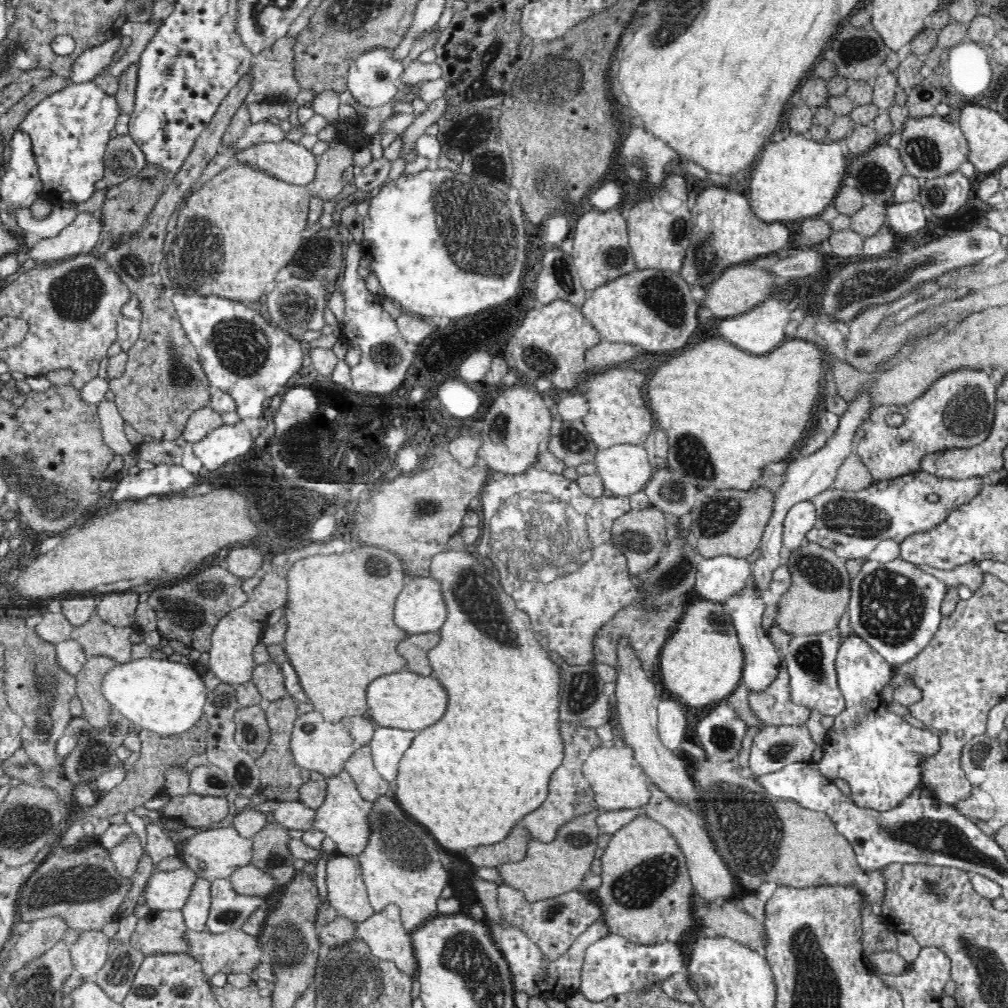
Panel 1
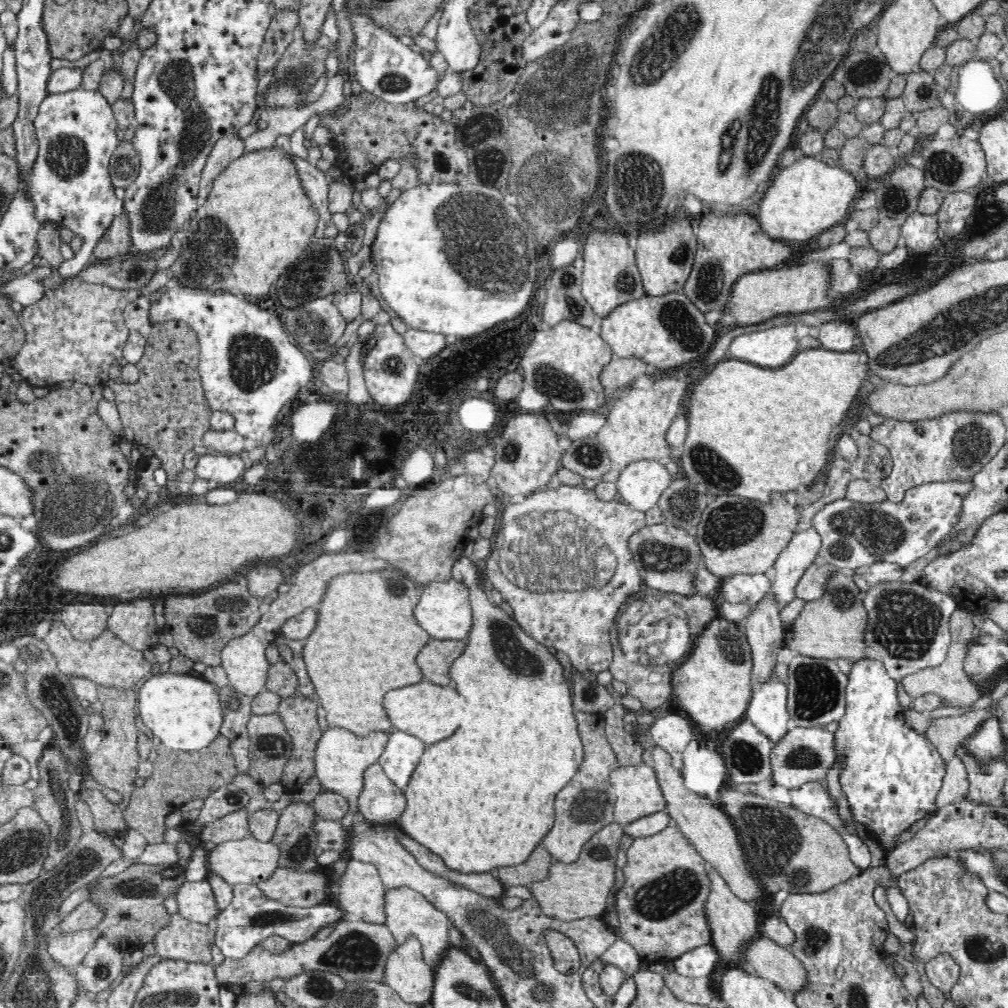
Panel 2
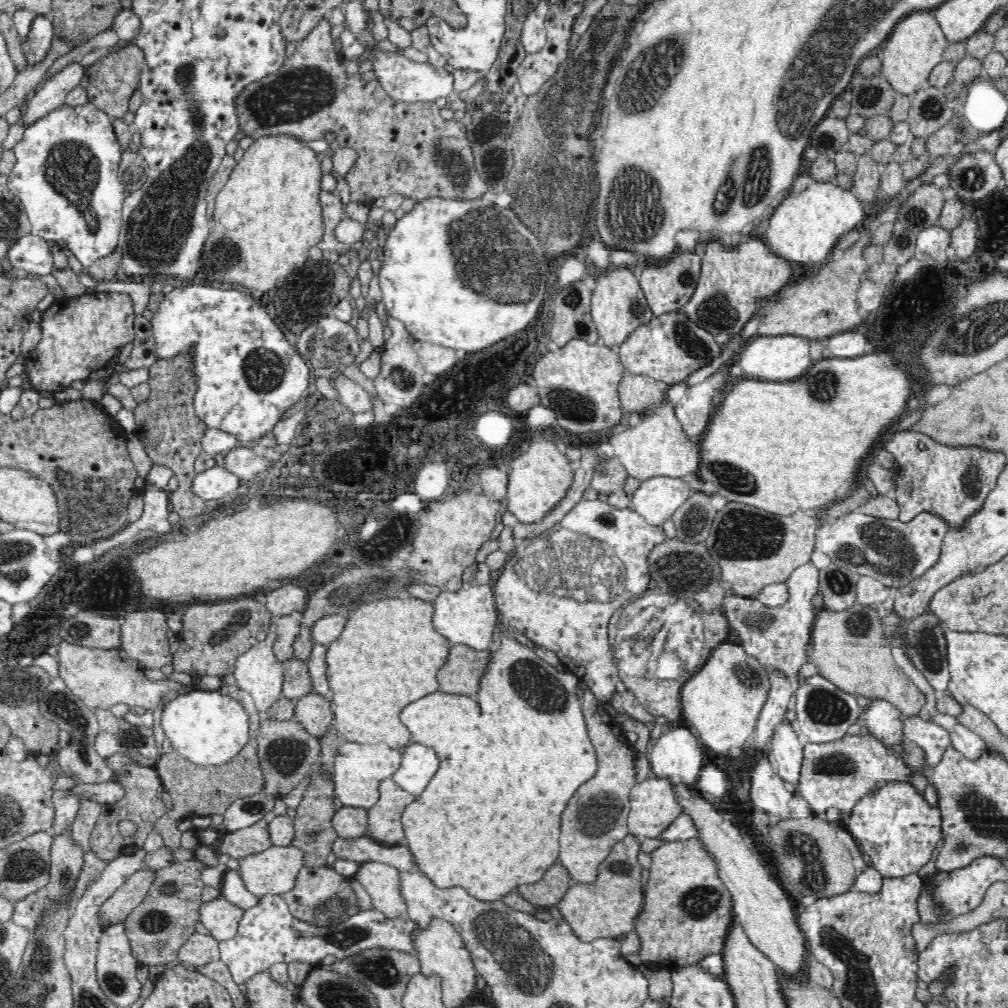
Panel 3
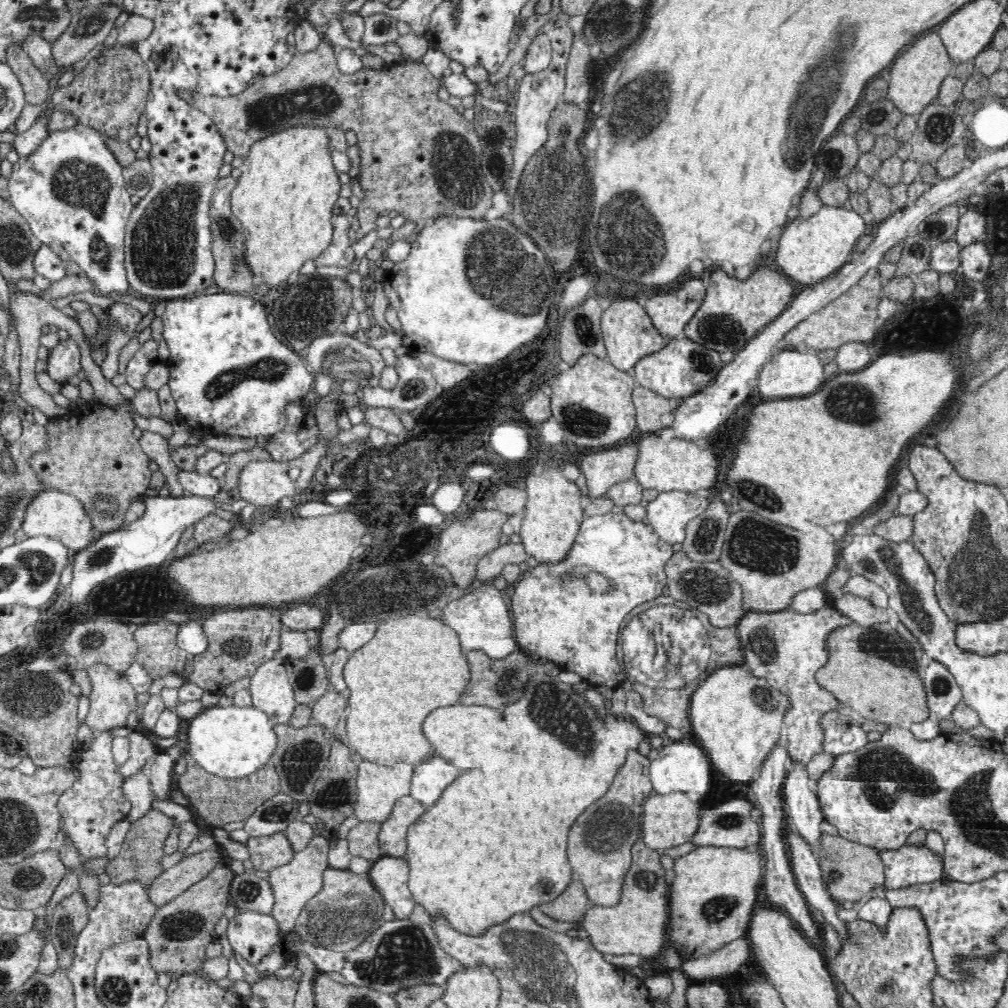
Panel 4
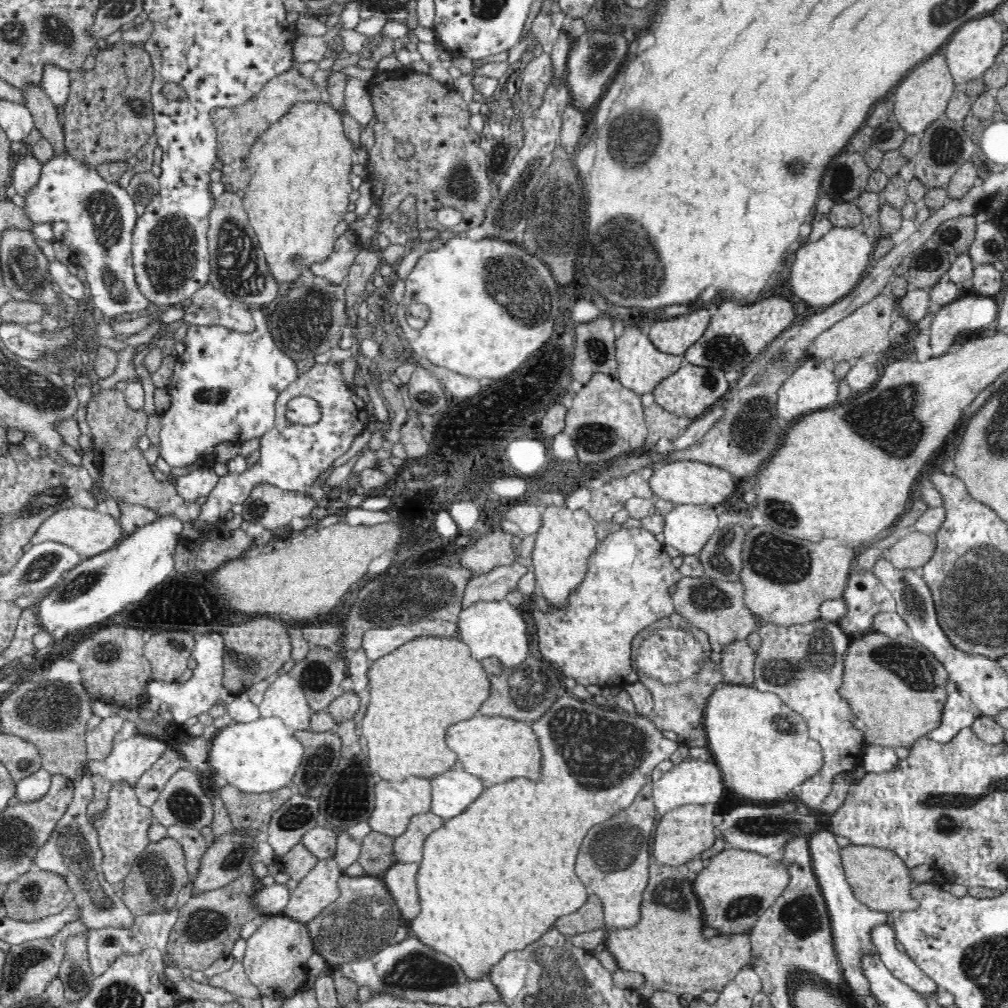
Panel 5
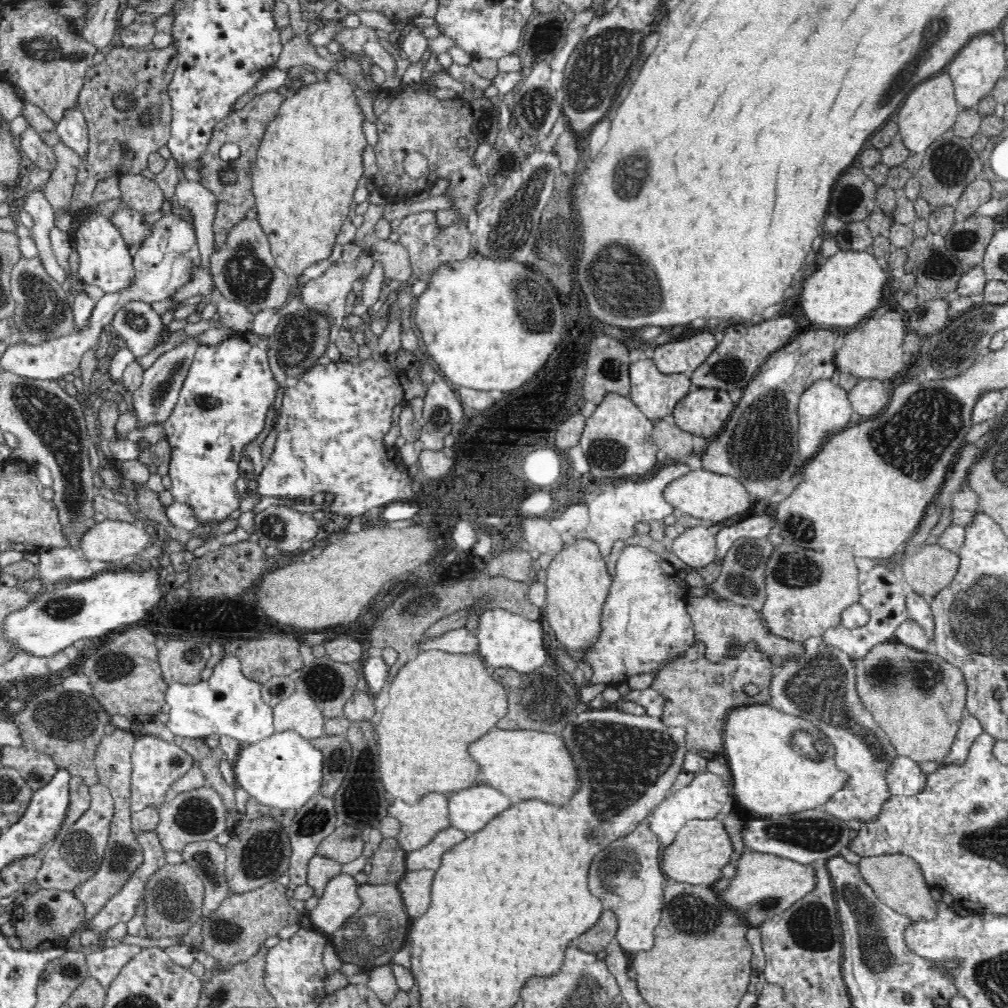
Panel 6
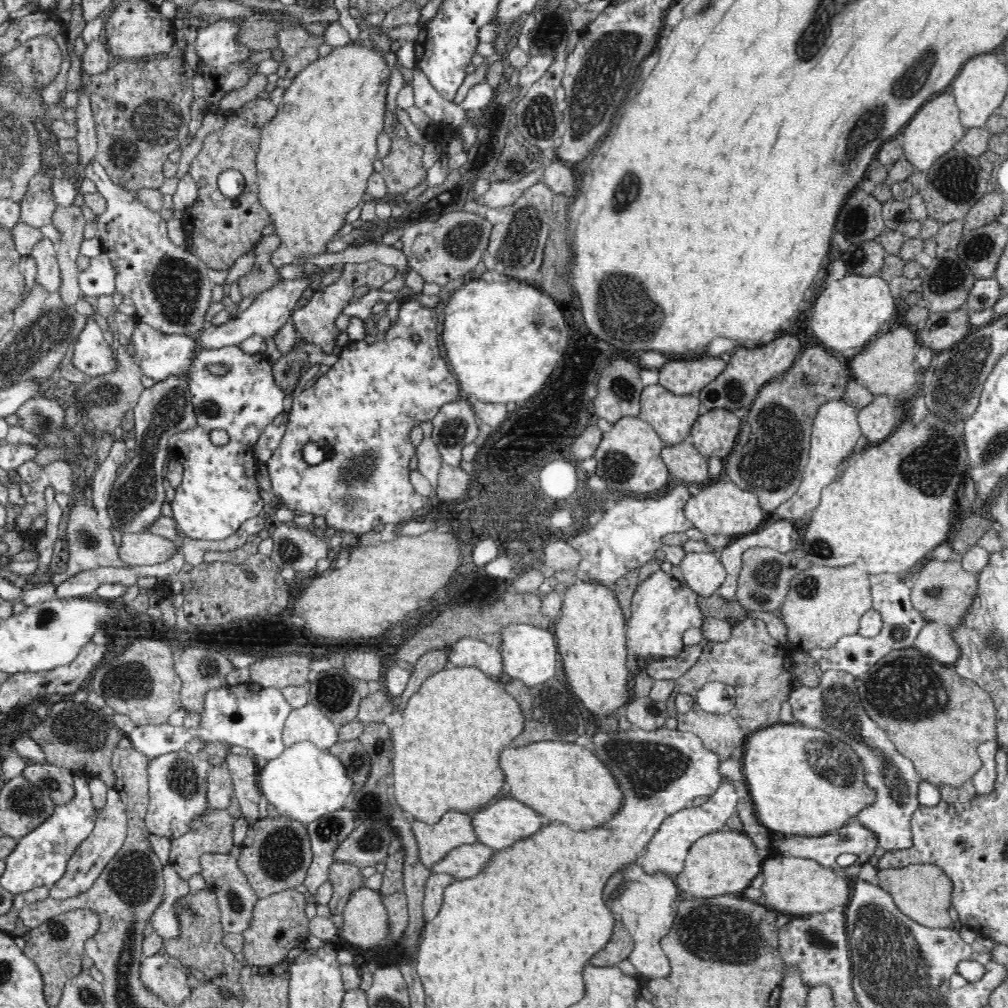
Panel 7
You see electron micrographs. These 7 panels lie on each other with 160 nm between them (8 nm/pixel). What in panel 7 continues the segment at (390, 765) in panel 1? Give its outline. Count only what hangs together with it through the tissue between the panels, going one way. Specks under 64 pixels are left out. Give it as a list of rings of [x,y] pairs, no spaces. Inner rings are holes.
[[[505,795],[479,807],[477,811],[470,814],[470,820],[471,830],[474,830],[475,838],[478,838],[480,843],[487,844],[491,850],[500,850],[500,848],[510,846],[510,843],[518,837],[531,835],[547,819],[519,800]]]

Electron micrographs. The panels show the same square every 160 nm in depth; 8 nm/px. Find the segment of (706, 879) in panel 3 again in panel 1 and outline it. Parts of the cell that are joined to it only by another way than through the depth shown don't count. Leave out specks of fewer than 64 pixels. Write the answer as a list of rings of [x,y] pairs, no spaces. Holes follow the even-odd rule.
[[[641,813],[633,816],[616,829],[616,834],[612,836],[606,848],[606,856],[602,856],[600,862],[602,862],[602,886],[598,888],[596,898],[600,898],[601,911],[604,914],[605,923],[609,925],[610,933],[619,934],[636,944],[652,946],[662,942],[674,944],[688,929],[696,926],[692,917],[692,905],[690,905],[695,888],[688,875],[686,857],[666,827]]]

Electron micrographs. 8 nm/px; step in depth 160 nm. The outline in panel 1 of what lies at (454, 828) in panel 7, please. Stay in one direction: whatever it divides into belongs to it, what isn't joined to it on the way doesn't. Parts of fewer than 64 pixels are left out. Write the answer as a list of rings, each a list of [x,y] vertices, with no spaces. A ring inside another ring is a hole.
[[[316,710],[307,714],[298,712],[290,732],[292,755],[302,768],[332,776],[345,769],[347,758],[356,748],[364,744],[370,746],[375,728],[376,725],[370,718],[350,718],[346,724],[338,724]]]

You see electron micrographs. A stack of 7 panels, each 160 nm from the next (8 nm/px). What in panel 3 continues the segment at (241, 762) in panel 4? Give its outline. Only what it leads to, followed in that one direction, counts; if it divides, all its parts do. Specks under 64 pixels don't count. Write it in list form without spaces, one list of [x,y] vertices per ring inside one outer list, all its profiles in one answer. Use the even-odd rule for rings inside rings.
[[[192,690],[176,696],[160,714],[160,720],[166,724],[162,726],[165,738],[170,740],[178,754],[196,765],[214,766],[232,760],[250,742],[250,720],[246,712],[240,702],[228,694],[224,695],[221,690]]]

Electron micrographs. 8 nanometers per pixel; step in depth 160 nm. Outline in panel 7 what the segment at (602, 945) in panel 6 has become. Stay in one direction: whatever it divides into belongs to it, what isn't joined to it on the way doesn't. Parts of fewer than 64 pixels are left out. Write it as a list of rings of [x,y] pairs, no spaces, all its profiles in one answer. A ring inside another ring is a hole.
[[[615,920],[612,938],[608,944],[598,950],[588,962],[592,965],[614,965],[620,964],[622,960],[628,959],[631,951],[631,934],[626,930],[622,921]]]

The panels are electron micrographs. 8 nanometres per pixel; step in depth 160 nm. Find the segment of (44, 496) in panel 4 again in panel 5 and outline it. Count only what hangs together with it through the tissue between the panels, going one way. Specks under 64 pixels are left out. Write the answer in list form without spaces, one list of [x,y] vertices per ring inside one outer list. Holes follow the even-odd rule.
[[[75,506],[56,512],[52,518],[46,518],[36,530],[34,536],[32,536],[32,545],[46,541],[61,542],[73,548],[82,558],[106,552],[122,536],[123,531],[120,522],[108,513]],[[36,530],[38,530],[38,534],[36,534]]]

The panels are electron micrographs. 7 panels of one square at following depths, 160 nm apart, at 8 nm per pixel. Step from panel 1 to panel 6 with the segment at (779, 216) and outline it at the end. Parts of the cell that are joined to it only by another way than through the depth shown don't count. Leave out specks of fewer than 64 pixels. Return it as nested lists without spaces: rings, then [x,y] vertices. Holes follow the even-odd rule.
[[[838,252],[836,256],[826,262],[822,270],[816,270],[812,276],[806,278],[804,282],[804,310],[808,314],[808,320],[812,323],[822,325],[841,325],[846,332],[854,325],[858,325],[875,309],[883,308],[880,306],[885,299],[886,288],[889,286],[890,277],[888,273],[882,271],[878,260],[872,256],[871,252]]]

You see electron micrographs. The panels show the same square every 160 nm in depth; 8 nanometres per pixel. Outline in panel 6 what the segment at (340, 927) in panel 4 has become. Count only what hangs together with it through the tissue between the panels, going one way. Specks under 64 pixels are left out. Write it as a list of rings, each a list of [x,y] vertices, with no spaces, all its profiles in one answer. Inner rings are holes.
[[[367,882],[358,886],[358,895],[362,898],[362,906],[356,914],[348,918],[339,930],[325,935],[343,963],[359,966],[369,977],[374,967],[391,965],[394,954],[407,943],[407,923],[410,920],[397,885]]]

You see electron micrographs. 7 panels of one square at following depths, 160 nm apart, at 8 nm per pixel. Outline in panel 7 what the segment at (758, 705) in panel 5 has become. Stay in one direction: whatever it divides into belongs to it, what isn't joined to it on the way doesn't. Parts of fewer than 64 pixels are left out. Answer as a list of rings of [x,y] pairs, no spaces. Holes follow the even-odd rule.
[[[802,723],[795,724],[776,724],[772,728],[762,728],[754,732],[748,740],[746,740],[746,754],[744,754],[744,776],[746,776],[746,784],[748,784],[748,792],[752,796],[754,808],[758,818],[762,820],[763,826],[770,830],[773,834],[780,837],[826,837],[834,830],[840,830],[844,824],[848,824],[856,812],[859,812],[864,805],[869,805],[873,799],[873,790],[864,784],[863,766],[859,763],[858,755],[852,752],[848,744],[842,742],[838,738],[827,734],[822,730],[812,730],[812,728],[802,726]]]

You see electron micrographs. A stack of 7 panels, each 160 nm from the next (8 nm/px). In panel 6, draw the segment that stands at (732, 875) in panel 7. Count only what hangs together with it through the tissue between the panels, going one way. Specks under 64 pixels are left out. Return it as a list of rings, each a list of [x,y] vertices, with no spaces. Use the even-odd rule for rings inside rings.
[[[686,820],[682,828],[676,832],[675,840],[666,848],[661,849],[660,868],[667,878],[675,881],[685,881],[686,884],[706,886],[712,880],[720,880],[722,868],[730,864],[734,846],[728,832],[724,829],[722,820]]]

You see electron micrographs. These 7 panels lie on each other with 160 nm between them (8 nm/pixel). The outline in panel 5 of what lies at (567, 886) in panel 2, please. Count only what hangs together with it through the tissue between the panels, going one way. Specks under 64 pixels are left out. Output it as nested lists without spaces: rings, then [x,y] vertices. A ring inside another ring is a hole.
[[[651,858],[648,885],[639,900],[639,918],[630,930],[610,930],[606,944],[622,970],[640,972],[645,983],[636,991],[649,1002],[656,991],[700,998],[704,991],[722,992],[735,974],[751,964],[748,934],[704,938],[701,910],[690,890],[694,862],[688,866],[662,865]]]

